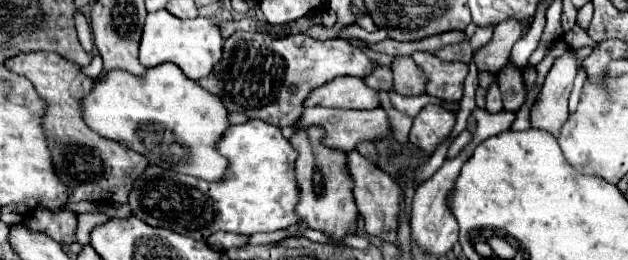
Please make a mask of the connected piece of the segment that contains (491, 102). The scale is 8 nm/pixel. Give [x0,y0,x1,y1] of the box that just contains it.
[486,84,502,112]

